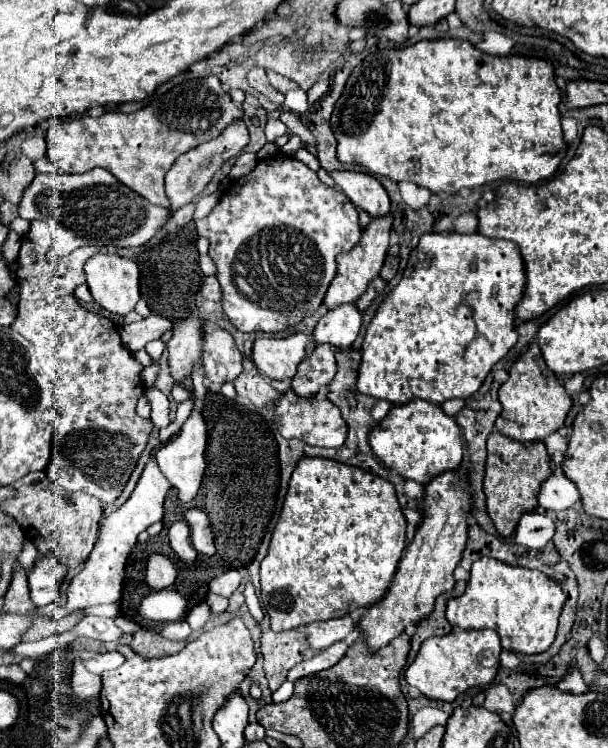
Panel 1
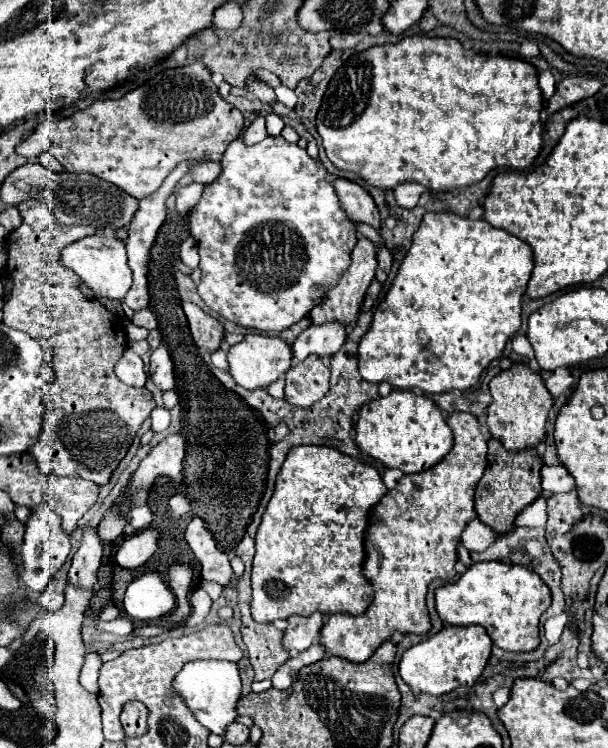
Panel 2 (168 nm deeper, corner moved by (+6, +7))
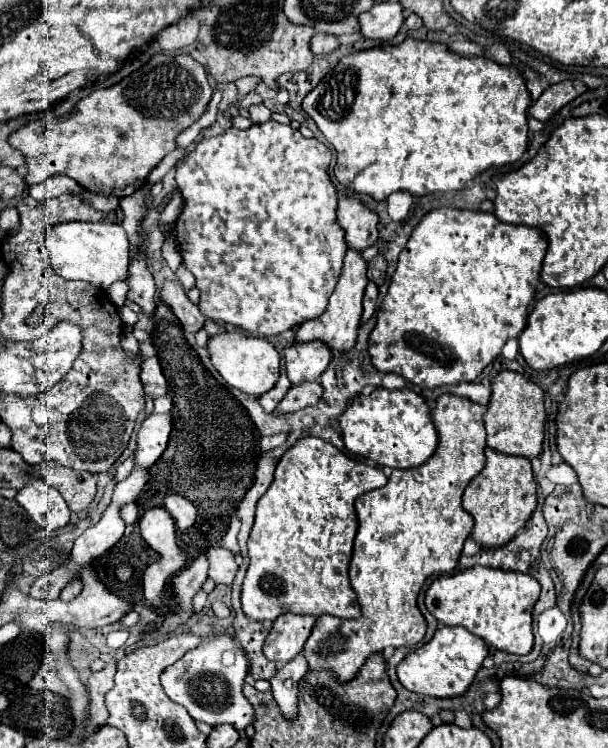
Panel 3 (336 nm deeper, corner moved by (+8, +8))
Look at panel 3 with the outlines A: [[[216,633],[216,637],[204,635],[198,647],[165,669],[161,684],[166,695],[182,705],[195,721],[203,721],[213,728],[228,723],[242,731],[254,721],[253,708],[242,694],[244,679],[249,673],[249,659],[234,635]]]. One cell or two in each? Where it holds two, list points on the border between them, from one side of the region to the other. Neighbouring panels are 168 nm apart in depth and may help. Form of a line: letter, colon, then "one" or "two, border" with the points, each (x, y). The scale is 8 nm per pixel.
A: one

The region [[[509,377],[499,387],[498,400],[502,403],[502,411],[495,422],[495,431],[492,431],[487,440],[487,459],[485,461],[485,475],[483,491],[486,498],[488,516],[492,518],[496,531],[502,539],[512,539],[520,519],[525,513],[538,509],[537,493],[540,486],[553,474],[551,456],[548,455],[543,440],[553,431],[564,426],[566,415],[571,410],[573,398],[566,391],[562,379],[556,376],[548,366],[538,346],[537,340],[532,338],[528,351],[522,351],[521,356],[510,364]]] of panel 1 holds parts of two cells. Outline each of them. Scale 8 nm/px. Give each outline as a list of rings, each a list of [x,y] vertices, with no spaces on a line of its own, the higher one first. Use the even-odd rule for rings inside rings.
[[[535,338],[528,345],[528,351],[522,351],[521,356],[510,364],[508,371],[508,380],[497,391],[502,411],[496,419],[495,430],[522,443],[544,440],[553,431],[558,432],[573,407],[573,398],[566,391],[562,379],[546,366]]]
[[[498,430],[488,436],[483,491],[488,516],[492,518],[502,539],[512,539],[524,514],[538,509],[537,493],[540,486],[553,474],[551,456],[548,454],[543,440],[522,443]]]

